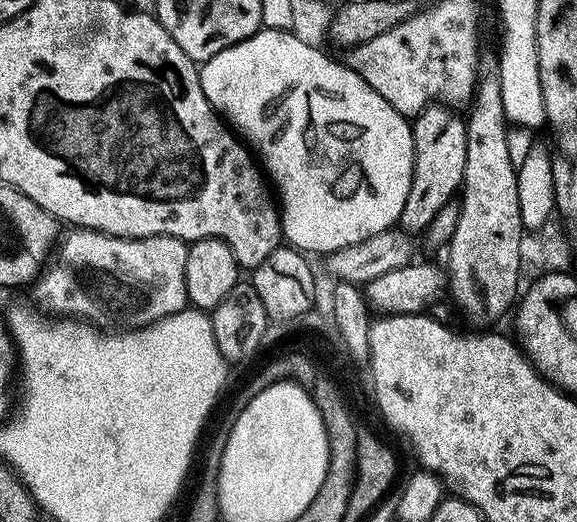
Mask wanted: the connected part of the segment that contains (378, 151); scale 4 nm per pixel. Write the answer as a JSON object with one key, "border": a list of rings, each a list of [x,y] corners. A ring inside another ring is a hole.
{"border":[[[261,29],[249,39],[244,39],[232,47],[222,49],[222,53],[214,53],[200,67],[202,93],[206,93],[206,101],[223,117],[229,128],[258,156],[275,194],[278,196],[280,213],[280,229],[283,238],[301,253],[308,251],[337,251],[346,245],[354,245],[358,241],[366,241],[366,237],[374,237],[378,233],[395,228],[400,222],[400,214],[406,205],[406,195],[410,193],[410,183],[414,173],[414,141],[412,140],[412,123],[383,99],[358,73],[354,73],[343,62],[335,63],[328,55],[323,55],[321,48],[311,48],[289,31],[273,31]]]}

